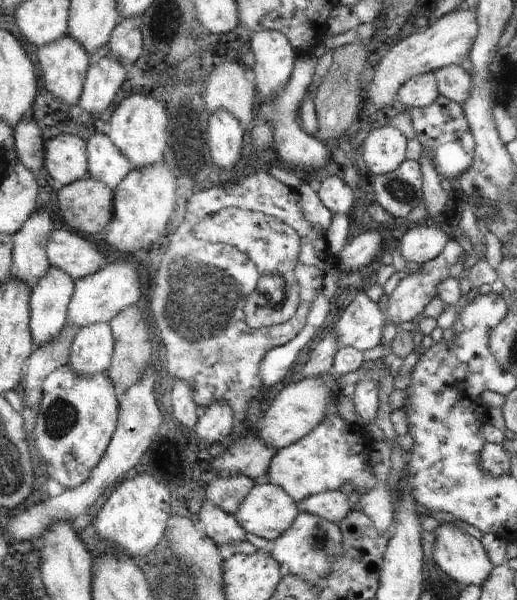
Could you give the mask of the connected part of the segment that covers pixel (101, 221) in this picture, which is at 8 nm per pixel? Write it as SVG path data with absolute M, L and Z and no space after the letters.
M85 178L71 185L64 186L56 196L56 203L59 207L58 217L60 223L72 229L80 235L96 235L104 233L107 226L114 217L115 195L103 182L96 181L95 178Z

